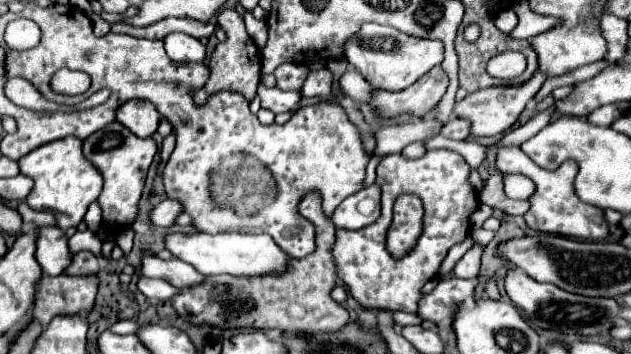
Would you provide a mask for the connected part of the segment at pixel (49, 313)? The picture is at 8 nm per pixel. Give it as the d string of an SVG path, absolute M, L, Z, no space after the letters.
M98 275L42 277L36 291L34 319L42 327L58 315L88 315L98 293Z

